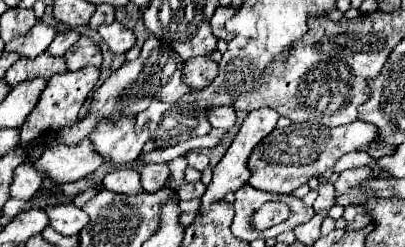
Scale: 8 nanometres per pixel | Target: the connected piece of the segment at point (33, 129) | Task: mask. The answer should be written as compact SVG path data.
M85 66L83 70L77 70L77 72L55 74L55 78L49 78L45 90L39 96L37 106L33 108L33 112L27 116L27 120L21 126L21 142L29 144L31 140L43 136L49 130L59 130L59 128L75 124L77 112L83 106L87 94L93 90L97 80L99 80L99 68L93 68L93 66Z

